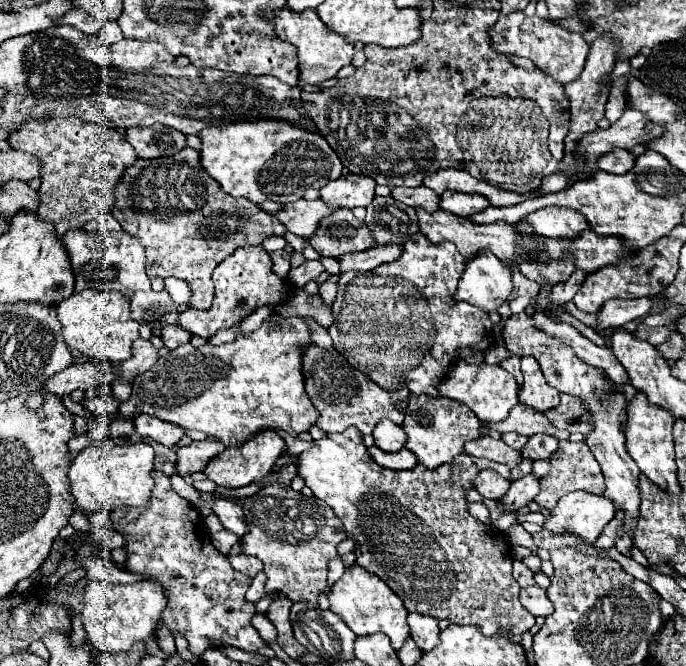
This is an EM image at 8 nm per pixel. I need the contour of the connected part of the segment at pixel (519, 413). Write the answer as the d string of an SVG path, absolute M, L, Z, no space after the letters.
M520 403L510 411L508 419L498 421L498 423L490 423L488 429L496 429L498 433L516 431L516 433L528 435L528 437L536 435L536 433L546 433L546 435L552 435L556 439L568 439L568 435L570 435L568 431L560 431L554 425L550 425L550 421L542 413L538 413L530 407L524 407Z

